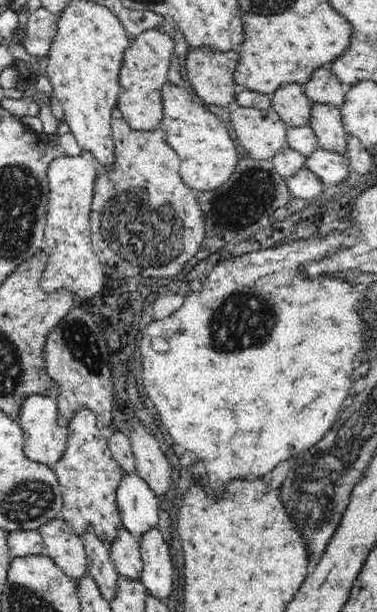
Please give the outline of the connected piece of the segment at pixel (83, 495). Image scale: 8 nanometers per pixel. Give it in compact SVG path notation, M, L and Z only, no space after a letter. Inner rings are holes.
M79 407L65 430L66 450L52 468L61 486L61 519L80 537L86 534L88 526L92 526L98 538L109 546L118 528L123 526L117 507L117 490L123 470L111 455L104 431L97 425L96 415L91 410Z

